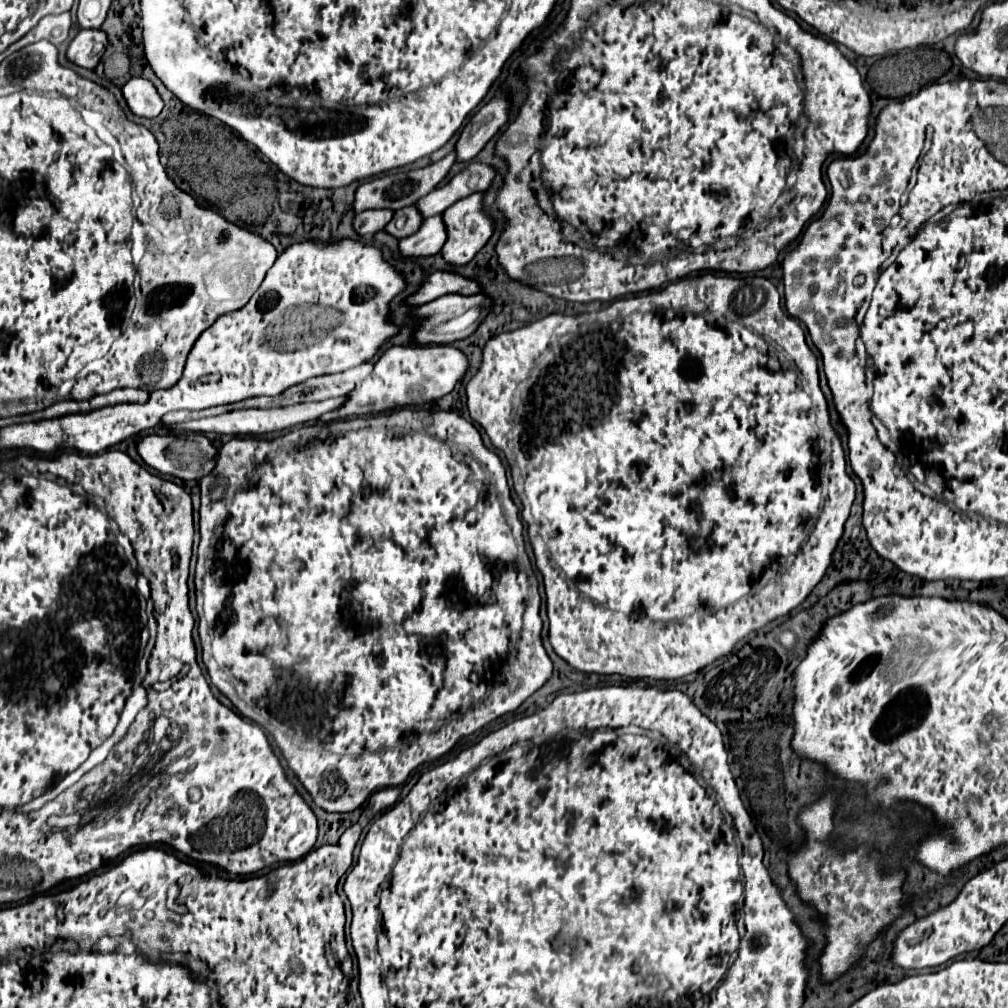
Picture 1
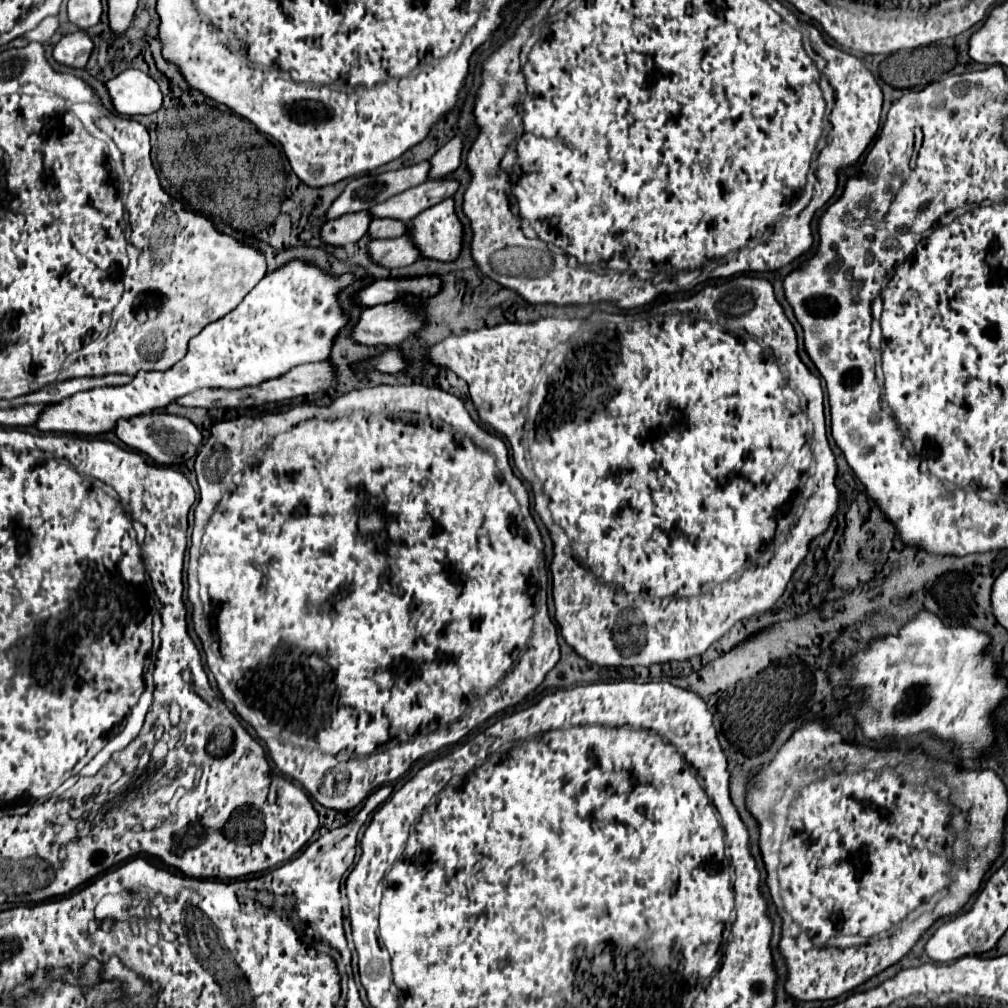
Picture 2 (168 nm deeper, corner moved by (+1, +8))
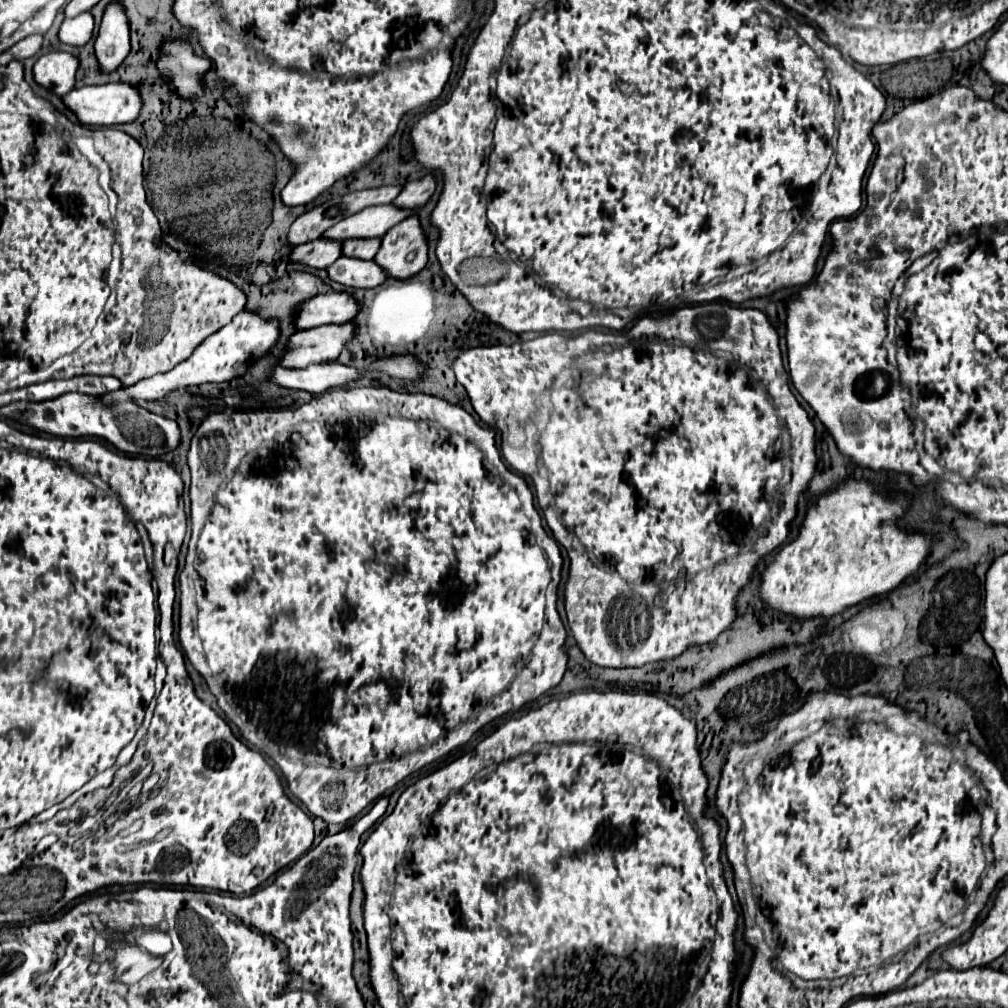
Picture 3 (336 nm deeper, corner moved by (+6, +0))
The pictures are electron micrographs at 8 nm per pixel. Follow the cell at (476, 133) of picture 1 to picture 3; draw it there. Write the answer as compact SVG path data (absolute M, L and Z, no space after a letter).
M424 176L422 180L408 182L400 190L400 196L392 200L392 204L396 204L396 208L410 208L412 212L416 212L418 208L422 208L428 202L434 188L436 188L436 180L432 176Z

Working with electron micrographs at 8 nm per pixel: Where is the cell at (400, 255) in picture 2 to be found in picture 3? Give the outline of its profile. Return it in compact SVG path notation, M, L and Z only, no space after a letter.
M338 258L328 266L330 280L344 284L348 288L376 288L386 280L384 270L374 264L374 260L356 260L356 258Z

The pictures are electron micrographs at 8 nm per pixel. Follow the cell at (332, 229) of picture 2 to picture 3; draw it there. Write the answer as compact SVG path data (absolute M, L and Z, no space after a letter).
M318 238L306 244L296 246L288 260L296 262L296 264L308 264L312 268L328 268L338 256L340 256L340 246L342 242L332 242L326 238Z

